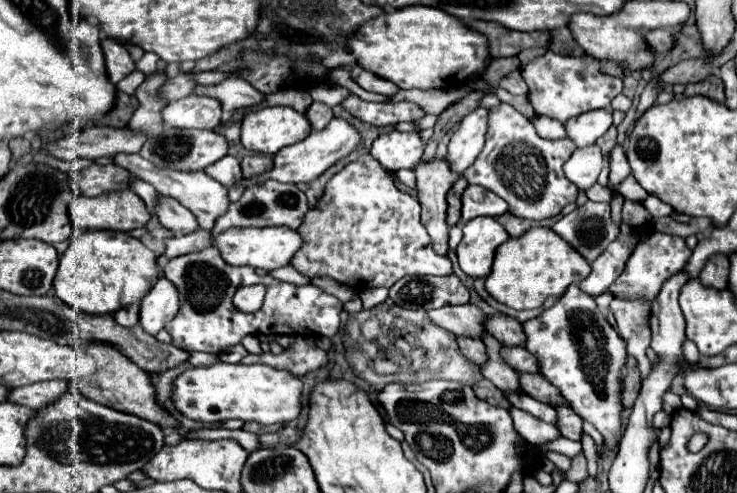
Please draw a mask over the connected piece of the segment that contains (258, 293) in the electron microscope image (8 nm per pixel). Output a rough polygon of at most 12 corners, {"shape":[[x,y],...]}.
{"shape":[[240,287],[234,305],[244,313],[262,307],[266,287]]}

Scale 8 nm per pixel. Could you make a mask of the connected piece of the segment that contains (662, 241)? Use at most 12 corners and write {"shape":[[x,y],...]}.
{"shape":[[652,233],[638,243],[616,297],[652,301],[662,283],[686,267],[682,237]]}

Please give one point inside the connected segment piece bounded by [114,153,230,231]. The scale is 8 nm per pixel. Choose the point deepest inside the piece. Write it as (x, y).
(206, 198)

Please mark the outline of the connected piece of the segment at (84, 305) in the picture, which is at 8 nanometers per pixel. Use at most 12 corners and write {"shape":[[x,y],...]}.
{"shape":[[75,228],[56,297],[106,315],[154,287],[156,253],[128,233]]}

